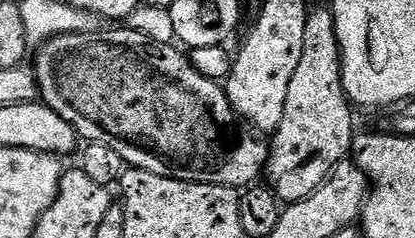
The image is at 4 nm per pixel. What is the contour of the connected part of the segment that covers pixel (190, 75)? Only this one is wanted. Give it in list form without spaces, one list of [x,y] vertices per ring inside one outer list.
[[[111,27],[107,37],[102,37],[102,32],[94,33],[66,33],[60,37],[49,39],[44,45],[38,46],[33,62],[35,78],[39,84],[39,96],[42,104],[47,105],[53,111],[57,111],[57,115],[61,115],[61,119],[65,119],[79,134],[80,138],[87,143],[101,143],[113,147],[113,151],[117,151],[117,155],[121,155],[124,166],[133,169],[144,169],[153,175],[161,175],[169,179],[177,179],[178,181],[192,181],[198,185],[227,185],[231,189],[239,189],[240,187],[251,187],[256,184],[255,181],[264,176],[267,167],[267,155],[269,145],[266,140],[260,139],[258,136],[252,135],[250,132],[239,134],[237,118],[235,110],[232,109],[229,99],[227,98],[227,90],[222,84],[213,79],[209,79],[205,75],[201,75],[201,71],[197,71],[197,67],[191,65],[190,58],[175,50],[174,44],[162,45],[156,41],[152,41],[150,37],[146,37],[144,33],[138,33],[136,29],[130,27]]]

